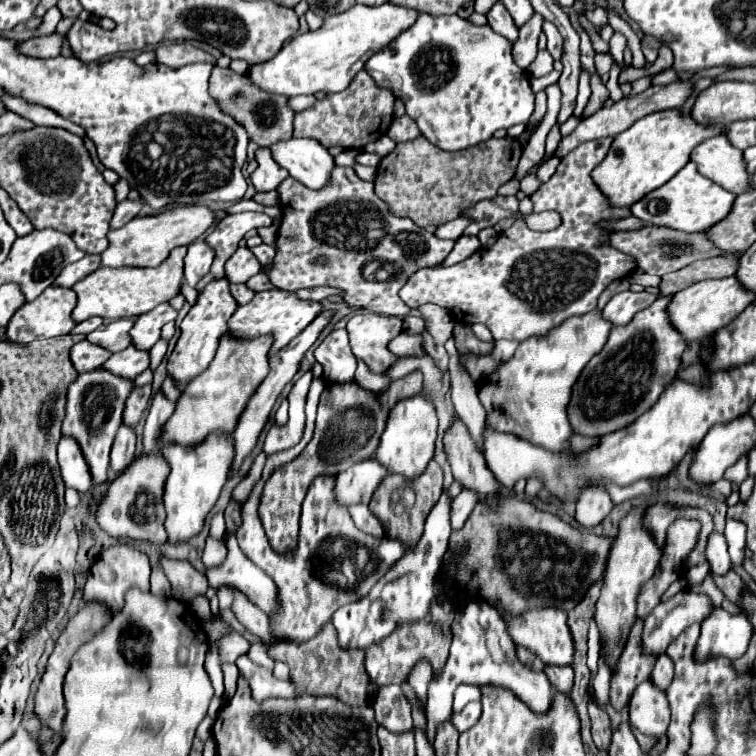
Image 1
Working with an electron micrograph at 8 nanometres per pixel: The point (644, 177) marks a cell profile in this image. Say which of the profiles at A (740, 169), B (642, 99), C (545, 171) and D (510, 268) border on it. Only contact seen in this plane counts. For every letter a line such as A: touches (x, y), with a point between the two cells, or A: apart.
A: touches (704, 140)
B: touches (644, 116)
C: apart
D: touches (599, 187)

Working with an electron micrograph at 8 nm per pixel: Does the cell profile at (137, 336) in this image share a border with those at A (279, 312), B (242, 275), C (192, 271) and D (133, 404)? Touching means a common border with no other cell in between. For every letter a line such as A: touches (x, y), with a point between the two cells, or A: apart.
A: apart
B: apart
C: apart
D: apart

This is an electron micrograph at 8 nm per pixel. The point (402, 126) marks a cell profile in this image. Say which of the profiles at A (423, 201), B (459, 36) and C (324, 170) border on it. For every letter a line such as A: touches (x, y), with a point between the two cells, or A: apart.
A: touches (408, 141)
B: touches (415, 122)
C: apart

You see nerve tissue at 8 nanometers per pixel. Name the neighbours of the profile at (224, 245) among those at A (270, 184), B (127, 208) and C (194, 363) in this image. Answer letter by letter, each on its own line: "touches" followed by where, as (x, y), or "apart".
A: apart
B: apart
C: touches (209, 283)

